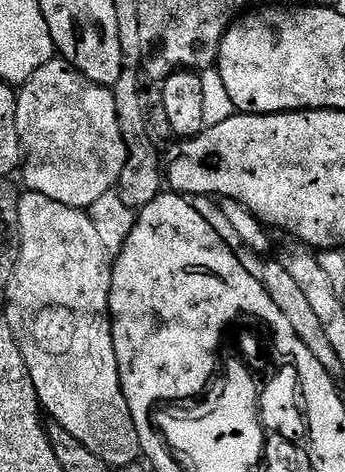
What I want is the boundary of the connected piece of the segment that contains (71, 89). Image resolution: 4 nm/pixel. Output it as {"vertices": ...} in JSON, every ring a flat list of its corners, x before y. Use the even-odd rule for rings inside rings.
{"vertices":[[63,59,48,61,20,86,17,95,17,134,21,140,26,190,47,195,47,199,55,199,55,203,63,203,72,209,89,211,95,202,103,199,103,195,118,188,129,152,123,143,123,131,119,131,113,90,96,85]]}

